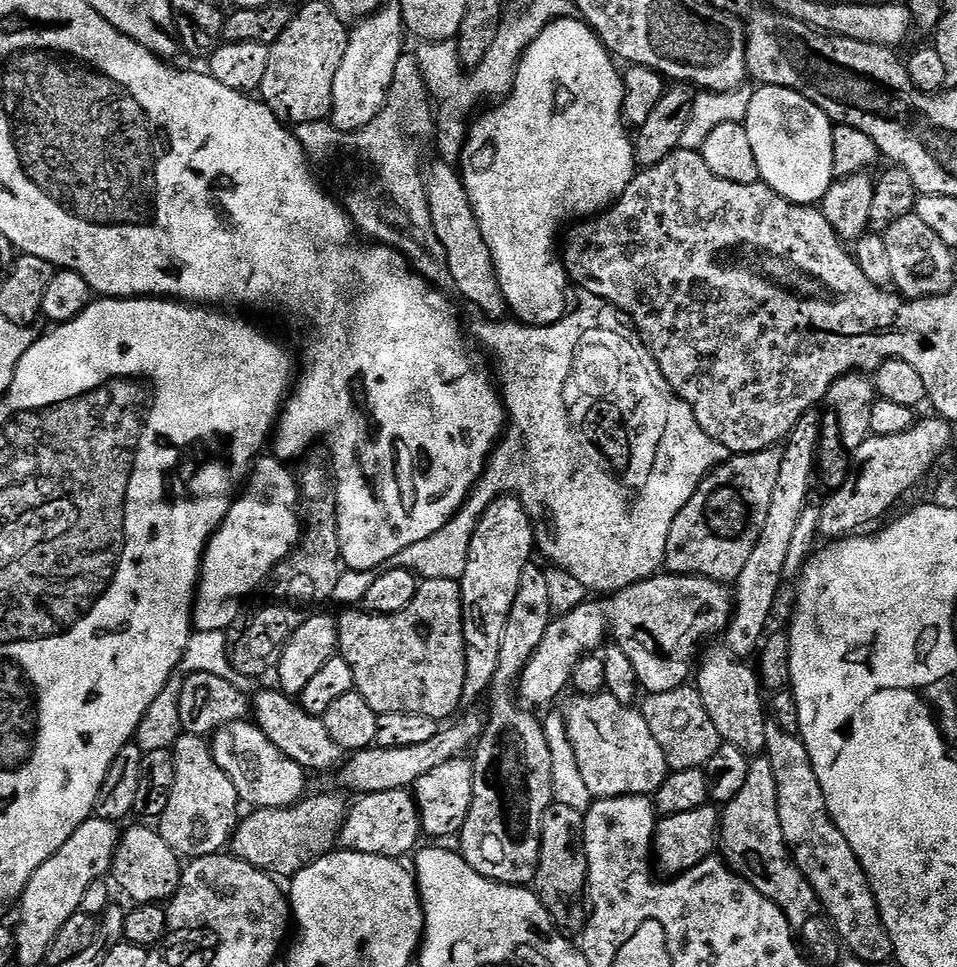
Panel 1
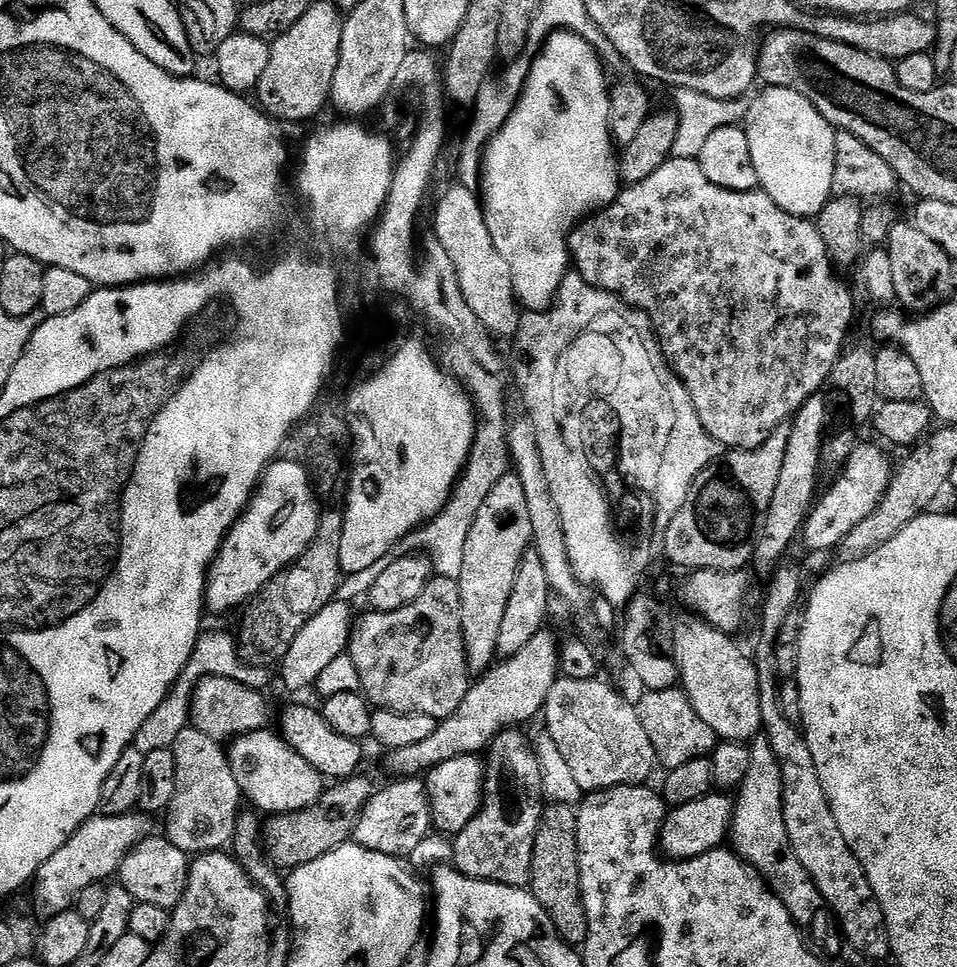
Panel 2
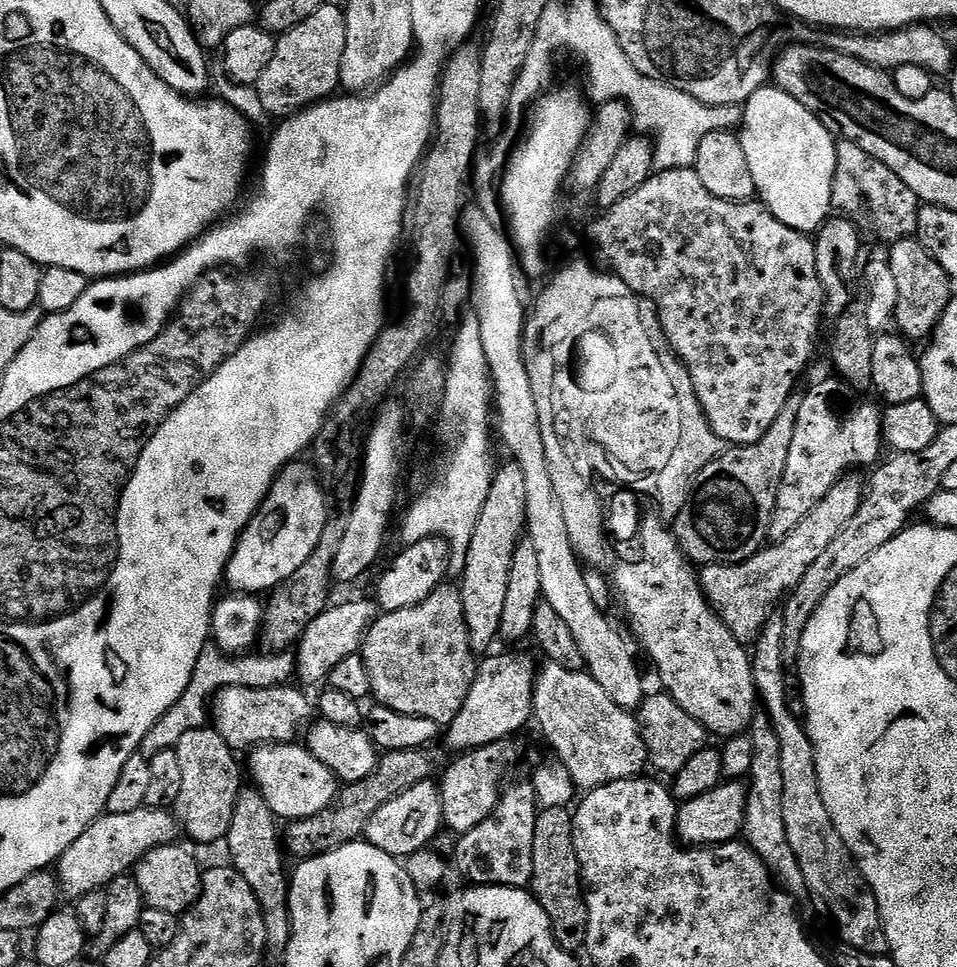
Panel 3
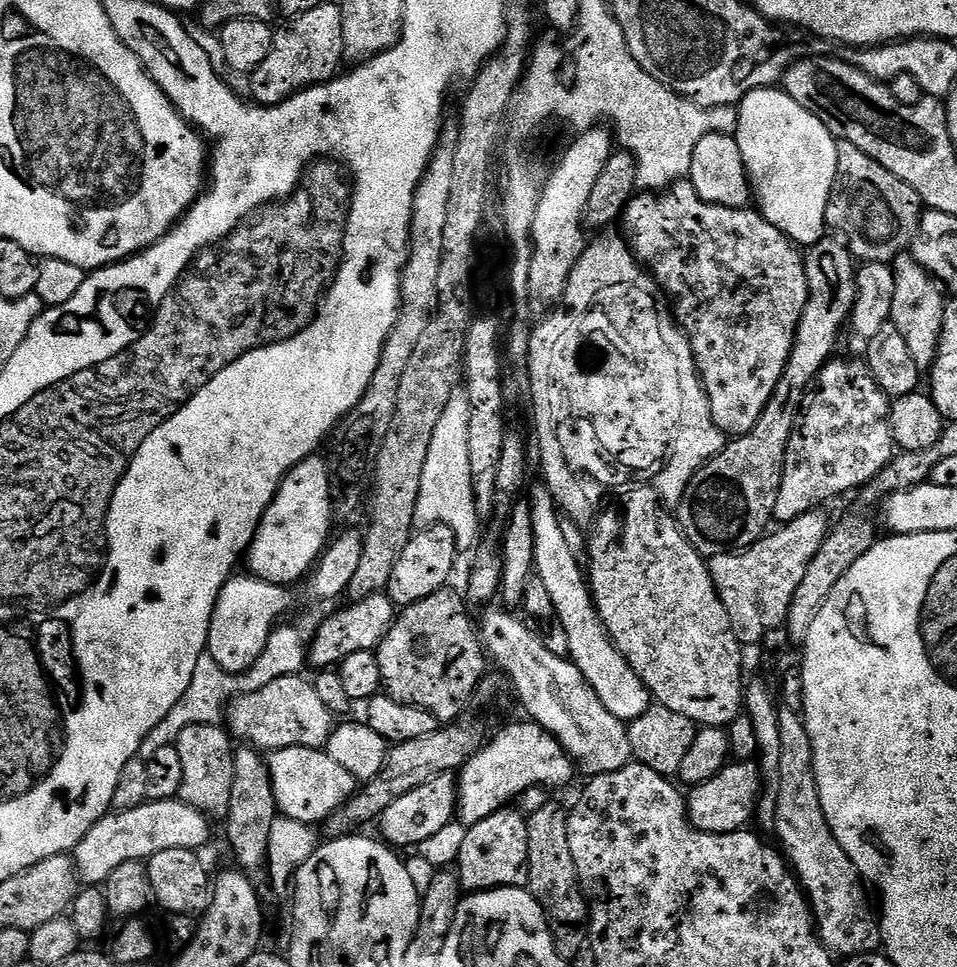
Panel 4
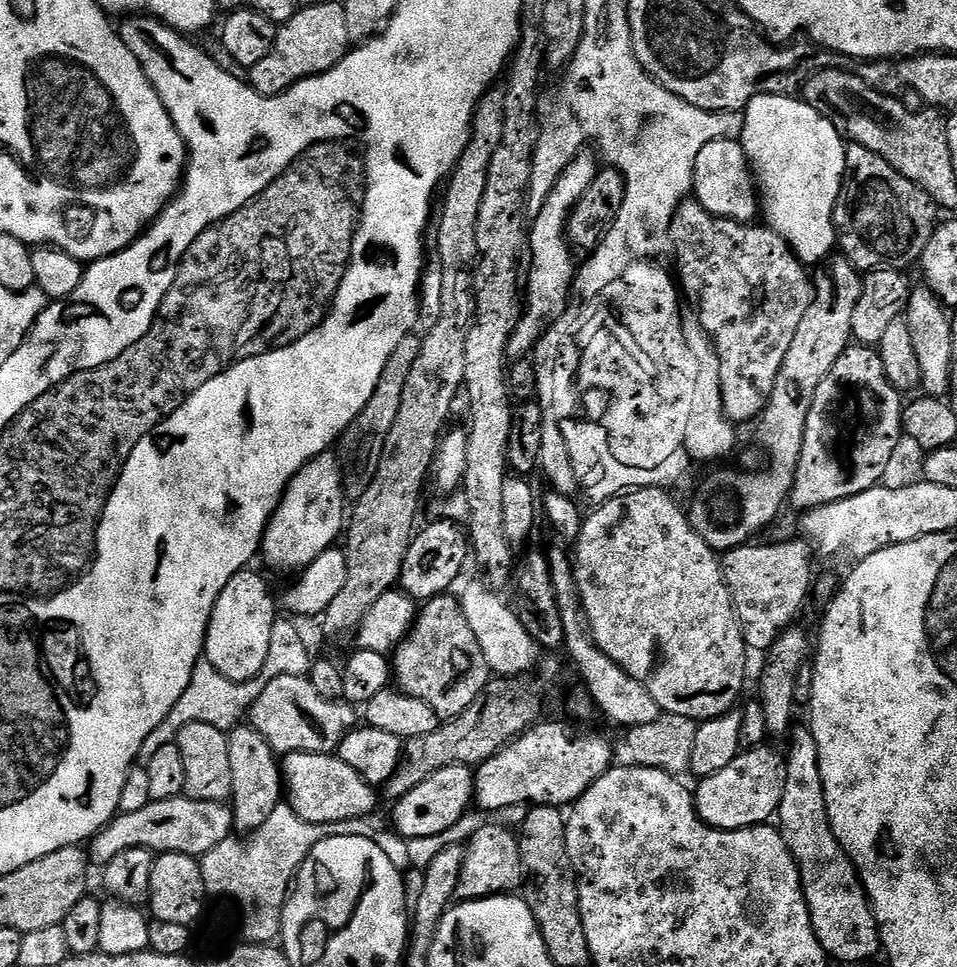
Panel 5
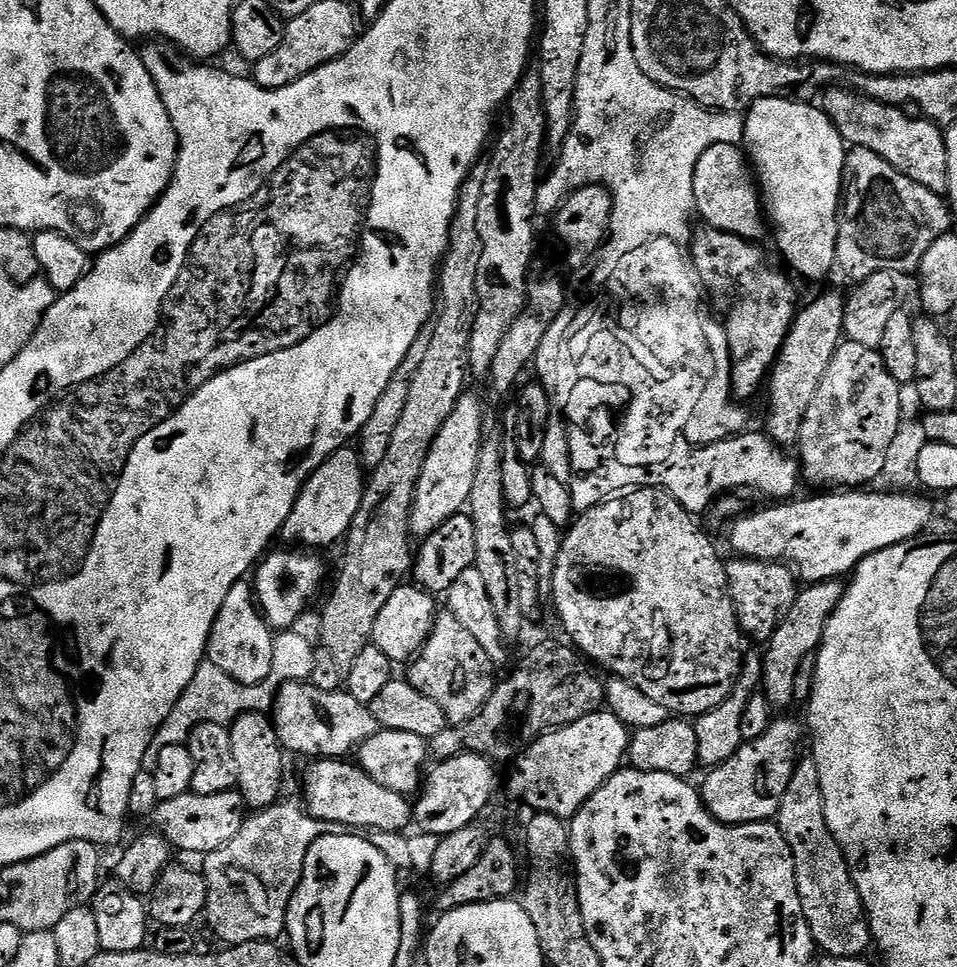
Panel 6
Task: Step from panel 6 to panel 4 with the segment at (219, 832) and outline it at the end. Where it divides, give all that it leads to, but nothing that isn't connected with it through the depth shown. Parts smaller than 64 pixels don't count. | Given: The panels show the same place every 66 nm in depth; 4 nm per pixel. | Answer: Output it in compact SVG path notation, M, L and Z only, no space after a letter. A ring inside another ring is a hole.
M153 800L138 806L134 810L125 812L109 811L102 819L97 820L93 828L88 830L86 838L78 842L74 850L74 863L78 869L78 876L85 885L100 886L105 880L118 870L118 866L135 860L149 861L152 856L159 854L162 850L188 850L196 852L212 836L213 821L204 813L194 810L194 806L185 804L183 800Z

